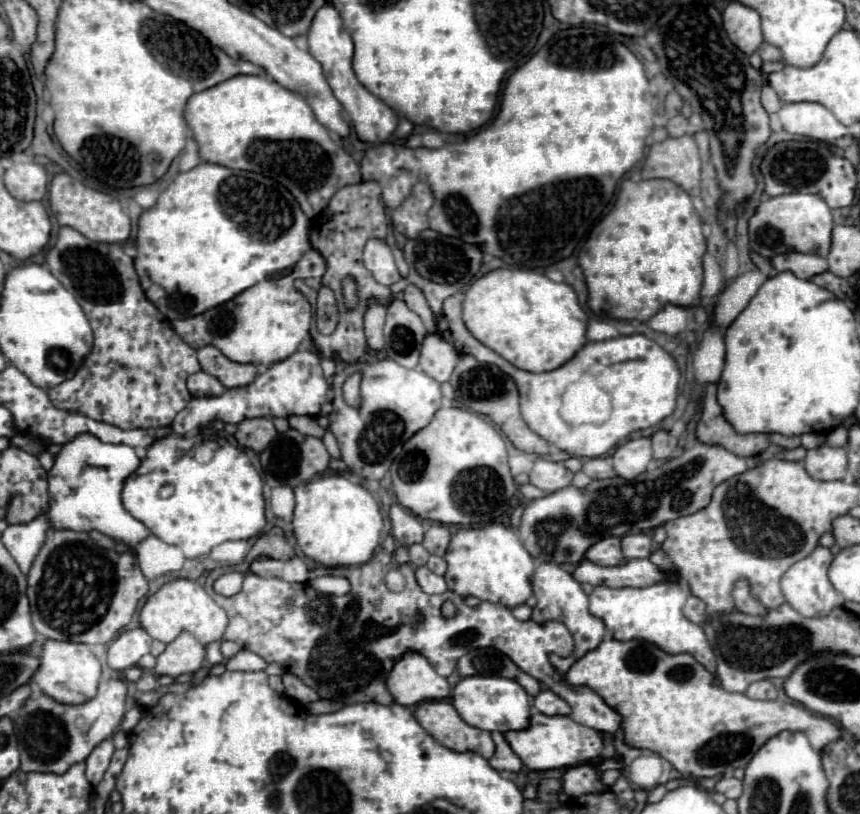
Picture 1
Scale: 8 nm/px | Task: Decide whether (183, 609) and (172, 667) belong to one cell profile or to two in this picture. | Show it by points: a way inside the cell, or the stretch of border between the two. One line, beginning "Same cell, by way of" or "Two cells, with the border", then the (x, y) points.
Two cells, with the border (166, 645), (169, 644), (169, 642), (175, 640), (175, 638), (179, 636), (181, 632), (190, 632), (199, 642), (201, 642), (201, 644), (206, 645)

